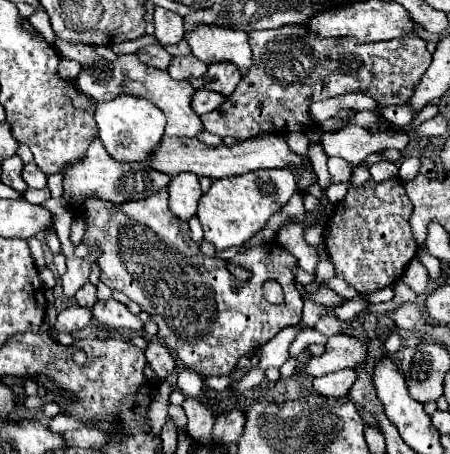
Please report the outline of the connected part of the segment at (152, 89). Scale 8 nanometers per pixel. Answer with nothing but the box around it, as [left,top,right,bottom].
[76,54,202,138]

